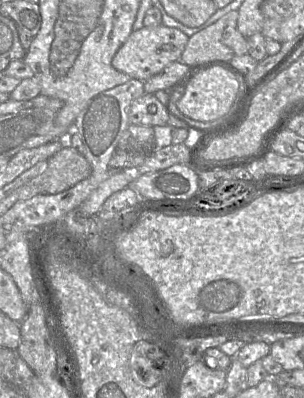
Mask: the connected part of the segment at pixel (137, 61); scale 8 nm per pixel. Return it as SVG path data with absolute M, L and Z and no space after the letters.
M163 24L132 31L112 59L112 66L131 78L145 81L162 71L170 63L180 60L189 37L177 28Z

